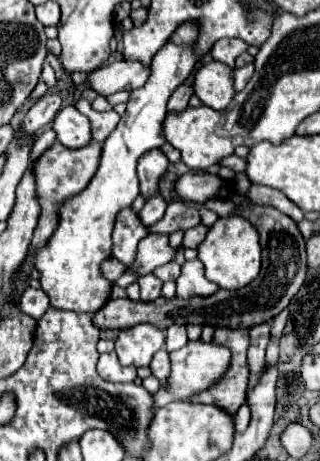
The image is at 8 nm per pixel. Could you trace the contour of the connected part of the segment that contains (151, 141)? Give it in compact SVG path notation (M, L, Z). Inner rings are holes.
M187 20L181 24L181 28L177 28L177 32L173 32L169 44L165 44L153 56L149 80L141 88L131 90L127 112L123 114L113 134L109 134L109 138L103 142L97 174L83 192L61 202L57 230L43 248L35 250L35 268L41 274L39 282L53 308L95 312L109 300L113 284L103 278L99 264L111 256L111 232L115 216L121 208L131 206L139 196L139 178L135 170L139 156L165 144L163 120L167 116L167 100L201 62L201 56L195 52L195 44L197 20Z

